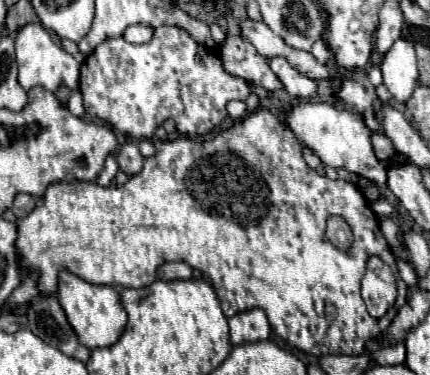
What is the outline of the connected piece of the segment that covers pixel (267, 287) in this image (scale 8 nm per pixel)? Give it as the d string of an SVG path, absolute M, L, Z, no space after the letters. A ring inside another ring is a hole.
M263 109L249 113L245 119L237 119L213 141L195 143L189 137L179 137L171 143L157 139L155 149L155 155L147 157L143 169L131 175L125 185L101 187L99 183L83 181L51 185L45 193L45 203L19 221L19 265L25 273L31 271L29 265L39 265L41 293L57 291L59 269L69 269L95 285L143 289L155 281L157 267L163 265L163 261L181 259L213 285L225 317L259 307L265 311L271 329L283 341L316 357L361 353L365 341L379 337L407 303L407 285L397 275L397 259L363 193L343 179L331 181L323 177L325 171L319 157L309 149L301 155L293 133L271 111ZM371 255L381 257L391 267L399 289L395 305L381 319L369 315L361 297L361 279Z

